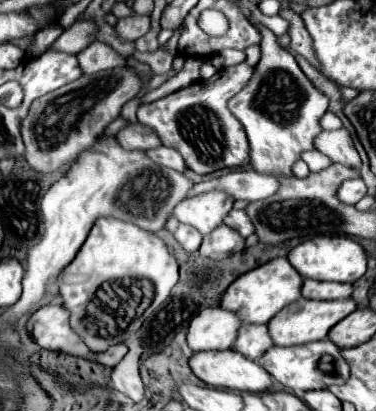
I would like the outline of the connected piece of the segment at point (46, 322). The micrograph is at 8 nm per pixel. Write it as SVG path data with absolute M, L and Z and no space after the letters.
M45 305L39 311L35 311L27 323L29 333L33 335L33 341L39 343L43 349L61 351L85 359L97 361L99 353L93 353L81 339L71 331L69 325L69 311L61 305Z

